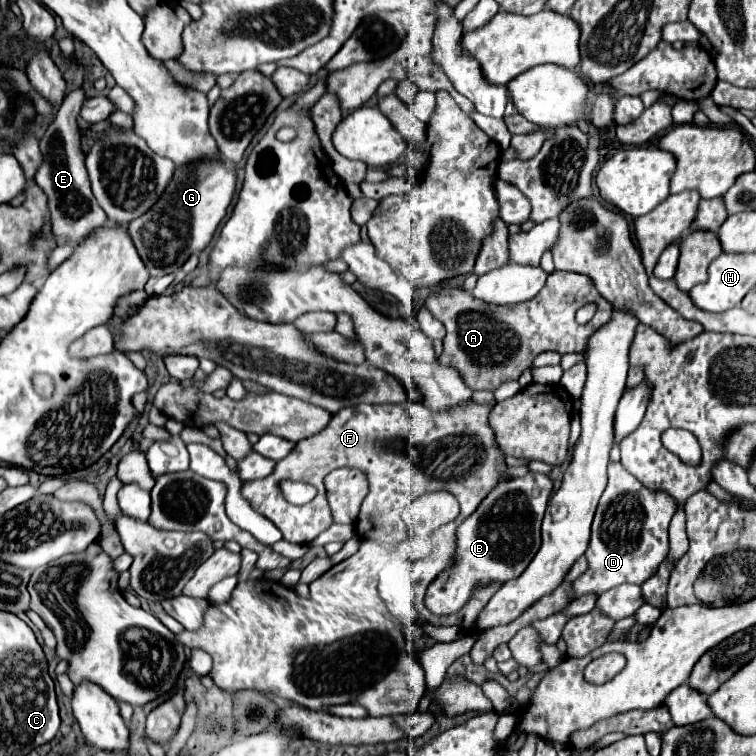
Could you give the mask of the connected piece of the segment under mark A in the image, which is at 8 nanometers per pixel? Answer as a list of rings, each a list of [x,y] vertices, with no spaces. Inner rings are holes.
[[[572,272],[550,274],[544,288],[534,298],[516,306],[492,306],[472,298],[472,292],[442,286],[426,300],[426,308],[446,326],[440,362],[460,370],[472,390],[488,392],[494,392],[504,382],[518,380],[524,370],[532,368],[532,360],[540,352],[586,354],[590,336],[608,324],[612,316],[612,306],[592,290],[592,284],[582,274]],[[590,302],[596,304],[594,318],[586,324],[578,324],[576,310]]]

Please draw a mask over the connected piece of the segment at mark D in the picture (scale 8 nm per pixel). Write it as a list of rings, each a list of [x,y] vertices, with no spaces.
[[[608,462],[608,486],[600,498],[586,550],[588,570],[572,584],[576,596],[588,592],[602,594],[618,584],[642,584],[652,578],[668,554],[668,524],[668,494],[650,494],[620,462]]]

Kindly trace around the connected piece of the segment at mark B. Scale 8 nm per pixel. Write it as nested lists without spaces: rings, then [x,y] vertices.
[[[528,472],[522,478],[498,482],[480,506],[456,528],[454,564],[428,586],[424,604],[436,616],[460,612],[474,590],[492,582],[508,582],[526,570],[540,548],[540,524],[554,482],[548,474]]]

